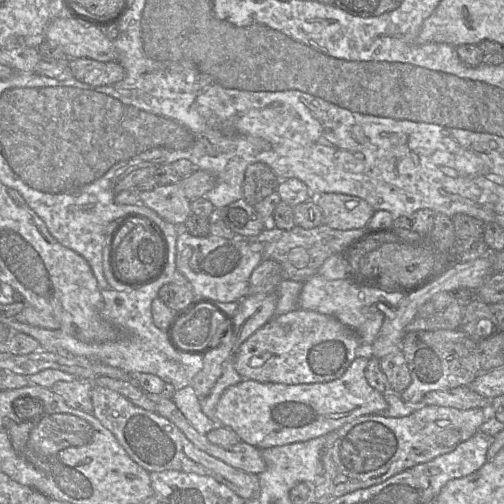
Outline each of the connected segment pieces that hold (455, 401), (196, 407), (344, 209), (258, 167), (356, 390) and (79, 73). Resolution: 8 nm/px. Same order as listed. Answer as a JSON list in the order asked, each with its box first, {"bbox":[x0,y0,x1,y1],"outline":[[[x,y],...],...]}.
[{"bbox":[422,386,488,410],"outline":[[[459,386],[450,390],[437,390],[426,394],[422,404],[451,407],[459,410],[483,408],[488,410],[488,398],[474,392],[469,386]]]},{"bbox":[172,385,216,436],"outline":[[[191,385],[176,390],[172,400],[198,433],[206,436],[216,428],[215,423],[203,413],[200,399]]]},{"bbox":[311,193,374,230],"outline":[[[342,193],[311,194],[311,200],[322,211],[323,222],[338,230],[368,228],[374,208],[362,198]]]},{"bbox":[243,162,278,206],"outline":[[[260,162],[250,164],[245,171],[243,181],[244,199],[254,206],[277,191],[278,184],[278,178],[268,165]]]},{"bbox":[215,353,388,449],"outline":[[[360,353],[340,378],[330,382],[287,385],[243,379],[222,393],[215,414],[223,426],[231,428],[242,441],[259,449],[326,436],[361,416],[376,415],[388,408],[383,393],[372,388],[366,380],[365,370],[371,357],[370,354]]]},{"bbox":[70,58,125,86],"outline":[[[88,58],[70,59],[73,78],[93,86],[115,84],[125,77],[124,68],[116,61],[99,62]]]}]

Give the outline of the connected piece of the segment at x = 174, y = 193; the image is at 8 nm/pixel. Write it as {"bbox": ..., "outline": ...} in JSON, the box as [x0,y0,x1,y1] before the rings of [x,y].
{"bbox":[140,183,191,226],"outline":[[[178,183],[156,186],[151,191],[141,192],[140,203],[176,226],[183,225],[191,214],[191,201],[184,195]]]}

